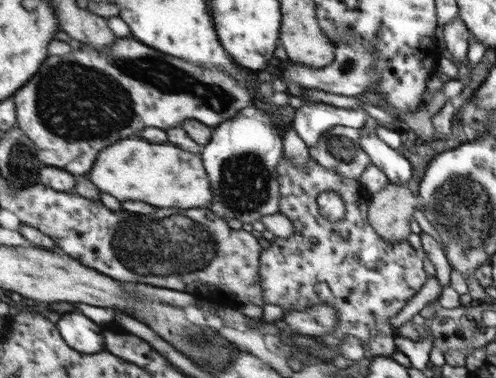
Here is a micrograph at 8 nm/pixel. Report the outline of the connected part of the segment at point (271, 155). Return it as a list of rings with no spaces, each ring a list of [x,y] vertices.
[[[254,103],[220,122],[214,128],[212,140],[202,150],[214,189],[214,202],[208,209],[224,220],[236,218],[246,224],[260,221],[262,216],[278,213],[276,166],[281,152],[281,131],[274,125],[271,114]]]

